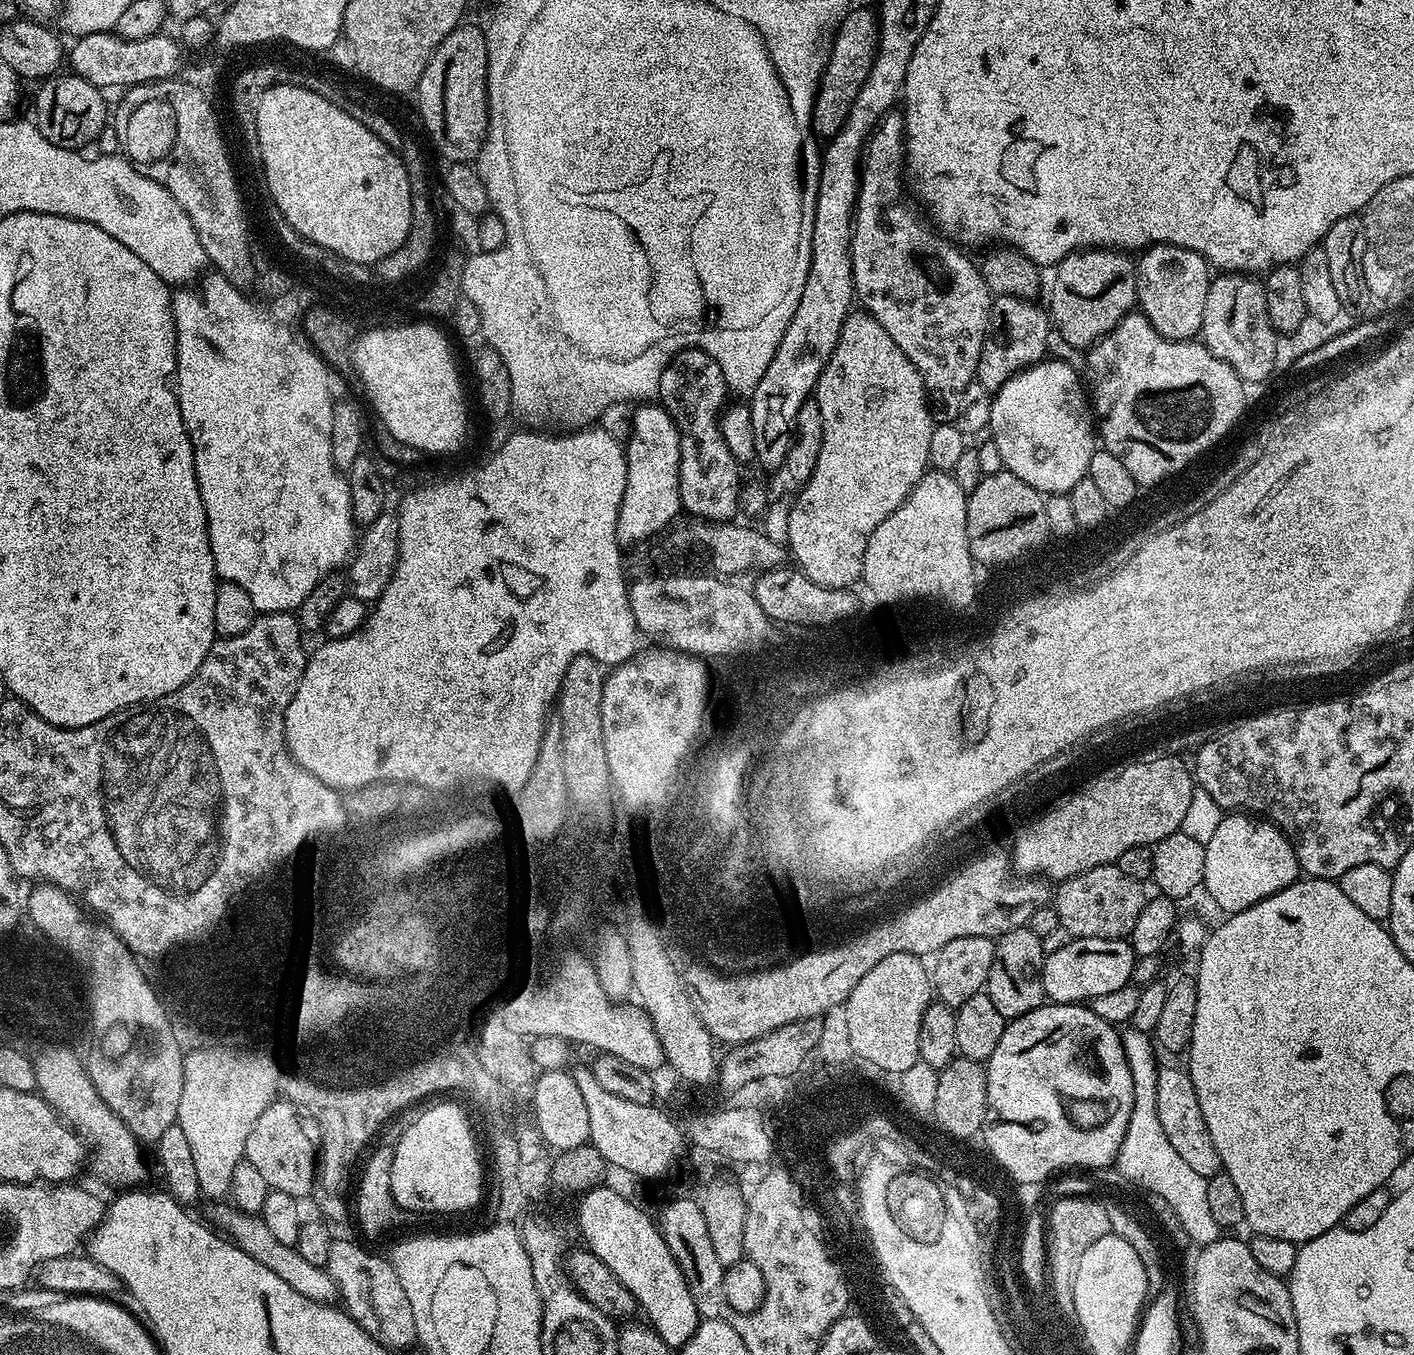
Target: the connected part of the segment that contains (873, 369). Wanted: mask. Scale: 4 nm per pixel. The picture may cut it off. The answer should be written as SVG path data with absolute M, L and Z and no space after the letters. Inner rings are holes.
M856 310L842 326L838 346L834 350L834 354L830 354L830 362L826 362L820 375L820 381L816 383L814 399L822 418L822 446L818 450L818 462L814 466L814 474L810 474L810 478L803 481L801 488L804 489L797 494L796 501L793 502L792 509L788 512L788 540L786 539L786 544L790 549L790 556L794 564L796 560L795 567L803 572L806 578L810 578L810 582L818 582L818 586L826 586L827 588L851 589L852 583L855 580L857 583L862 577L862 562L870 534L874 534L877 526L890 514L894 514L894 510L903 506L904 499L914 490L914 486L924 476L925 472L929 471L930 434L934 427L930 411L930 397L924 390L924 379L920 377L920 371L912 365L910 358L906 358L906 354L902 354L902 350L898 350L898 342L894 342L894 338L890 338L890 334L886 334L884 327L873 316L868 315L863 310Z

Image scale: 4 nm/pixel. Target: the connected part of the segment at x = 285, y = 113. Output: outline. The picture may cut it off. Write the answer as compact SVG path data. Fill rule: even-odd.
M278 84L261 94L256 124L268 194L298 235L342 260L367 265L376 264L406 242L411 230L411 192L404 162L344 109L302 85Z

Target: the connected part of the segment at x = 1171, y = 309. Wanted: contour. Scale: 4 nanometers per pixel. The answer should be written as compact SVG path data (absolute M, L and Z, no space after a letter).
M1152 244L1139 253L1136 265L1136 303L1139 311L1162 334L1171 340L1199 337L1202 310L1210 283L1210 265L1202 254L1173 244Z

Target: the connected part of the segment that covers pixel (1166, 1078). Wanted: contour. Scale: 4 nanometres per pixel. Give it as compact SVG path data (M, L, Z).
M1161 1067L1158 1074L1158 1122L1162 1122L1162 1130L1166 1130L1170 1146L1178 1150L1178 1155L1197 1174L1207 1178L1217 1176L1222 1170L1218 1146L1214 1146L1214 1138L1210 1138L1210 1130L1206 1130L1206 1118L1202 1118L1202 1106L1198 1106L1198 1096L1194 1094L1194 1082L1190 1082L1183 1067Z

